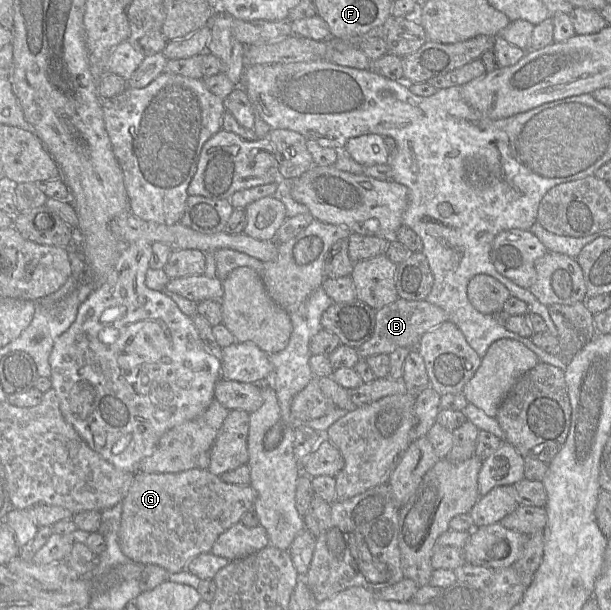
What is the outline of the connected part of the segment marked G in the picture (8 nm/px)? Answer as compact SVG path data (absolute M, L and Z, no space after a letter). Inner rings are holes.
M194 467L177 473L137 471L133 475L122 501L118 532L121 551L134 562L158 565L169 573L186 570L193 558L210 552L217 538L239 523L255 503L251 485L226 483L208 469Z

